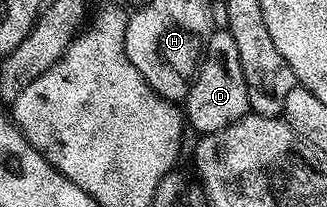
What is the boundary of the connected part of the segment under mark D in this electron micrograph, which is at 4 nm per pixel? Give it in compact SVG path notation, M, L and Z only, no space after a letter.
M217 28L205 43L197 77L183 103L183 114L188 125L197 129L198 135L214 134L226 130L231 124L250 113L247 100L247 80L243 80L243 64L239 64L239 51L228 29Z

